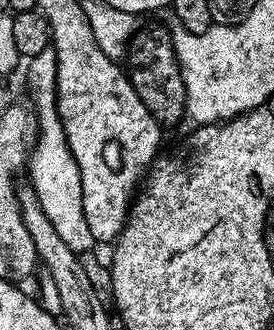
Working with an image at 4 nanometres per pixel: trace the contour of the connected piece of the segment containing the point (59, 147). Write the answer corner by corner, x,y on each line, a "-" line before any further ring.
47,49
34,58
28,59
29,94
31,105
37,114
37,142
29,152
27,163
28,185
32,186
47,220
51,220
55,232
59,232
67,248
82,252
92,251
95,243
91,228
87,228
87,216
83,216
83,188
75,156
65,139
61,117
57,114
55,87
57,84
57,56

